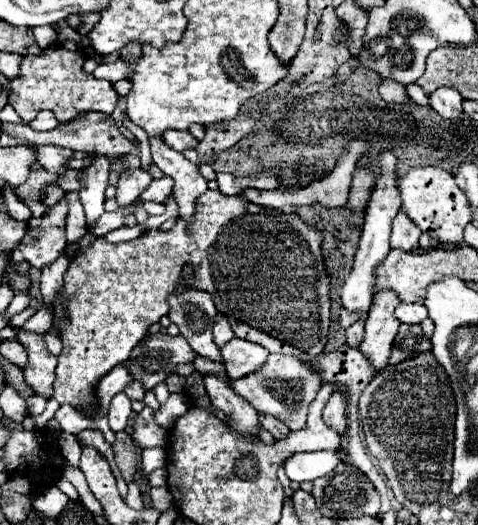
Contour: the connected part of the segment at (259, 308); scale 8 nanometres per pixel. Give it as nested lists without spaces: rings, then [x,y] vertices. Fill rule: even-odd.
[[[207,190],[201,198],[199,198],[199,212],[195,216],[195,228],[191,228],[191,232],[187,232],[185,224],[181,220],[177,220],[177,224],[167,230],[167,232],[161,232],[161,230],[149,230],[145,236],[133,240],[133,242],[121,242],[121,244],[109,244],[103,236],[99,240],[95,240],[95,244],[91,244],[91,248],[87,248],[87,252],[81,252],[79,254],[79,260],[75,264],[69,264],[69,270],[65,272],[65,296],[69,300],[67,304],[67,326],[63,328],[63,334],[61,334],[61,342],[63,342],[63,350],[61,354],[57,356],[59,364],[57,364],[57,380],[55,380],[55,394],[53,398],[59,402],[59,404],[69,404],[77,410],[81,410],[83,414],[87,414],[89,418],[93,418],[97,414],[97,408],[99,408],[99,398],[97,398],[97,392],[95,392],[95,384],[107,376],[107,372],[111,372],[111,368],[115,368],[117,364],[125,362],[129,356],[131,356],[131,350],[137,346],[137,342],[141,338],[145,338],[147,334],[147,328],[153,324],[153,322],[159,322],[159,318],[163,314],[169,312],[169,306],[167,306],[167,292],[171,292],[177,284],[179,284],[179,272],[181,272],[181,266],[185,262],[191,262],[193,264],[193,270],[195,270],[195,278],[189,282],[193,288],[199,288],[199,290],[207,290],[207,292],[215,292],[215,306],[221,314],[225,316],[235,316],[237,320],[243,320],[247,324],[251,324],[253,328],[259,328],[259,330],[265,330],[267,334],[279,338],[279,340],[285,340],[285,342],[327,342],[327,332],[329,332],[329,324],[331,324],[331,314],[329,314],[329,276],[325,274],[325,266],[323,266],[323,256],[321,256],[321,234],[319,230],[315,228],[309,228],[307,224],[303,224],[295,214],[287,214],[283,210],[275,210],[275,208],[267,208],[267,206],[257,206],[245,198],[239,198],[239,196],[225,196],[221,194],[219,190]]]

